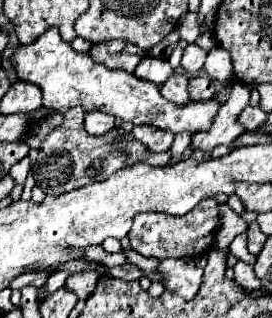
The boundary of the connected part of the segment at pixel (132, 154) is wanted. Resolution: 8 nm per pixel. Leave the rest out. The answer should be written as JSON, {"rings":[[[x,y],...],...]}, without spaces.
{"rings":[[[69,109],[63,117],[63,123],[55,127],[41,143],[37,161],[35,161],[35,183],[47,193],[47,195],[59,195],[61,191],[69,191],[75,187],[83,187],[91,181],[103,181],[115,171],[133,165],[137,161],[145,161],[153,167],[165,167],[171,161],[171,153],[149,153],[137,139],[133,139],[131,133],[125,133],[123,129],[113,129],[107,135],[93,137],[83,129],[85,109]]]}

